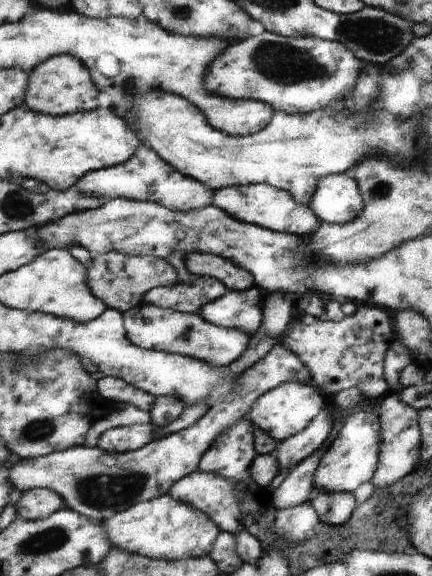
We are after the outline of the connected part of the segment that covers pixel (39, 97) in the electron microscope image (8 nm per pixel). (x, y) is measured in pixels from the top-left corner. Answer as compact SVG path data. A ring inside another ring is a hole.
M70 54L51 57L43 64L29 71L31 75L31 93L26 93L25 105L38 113L51 116L72 115L76 112L91 112L100 107L99 90L90 77L90 71L83 62Z

